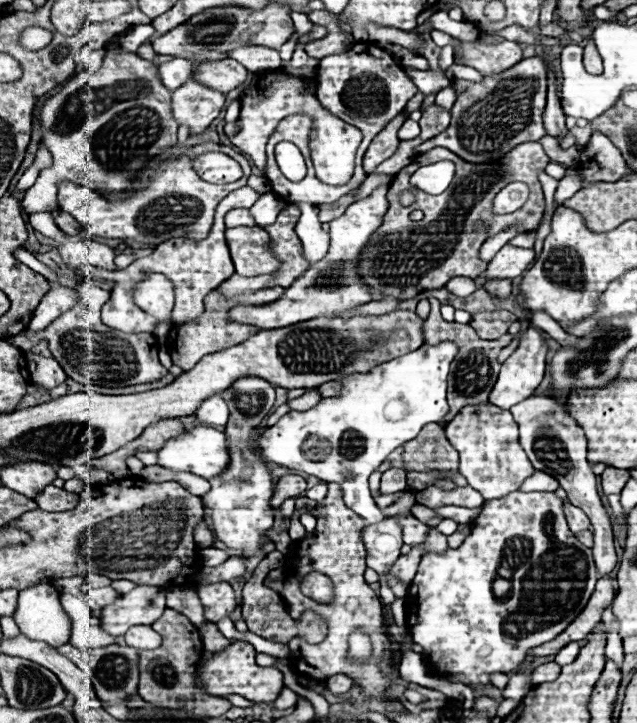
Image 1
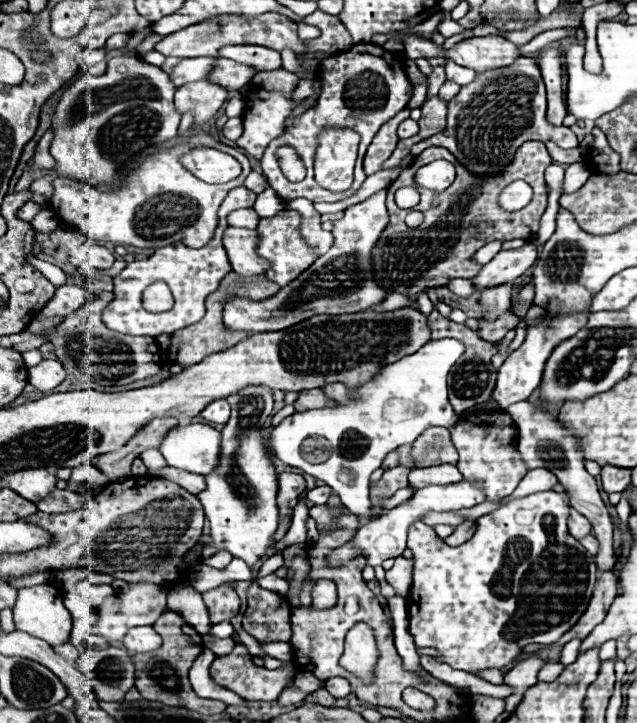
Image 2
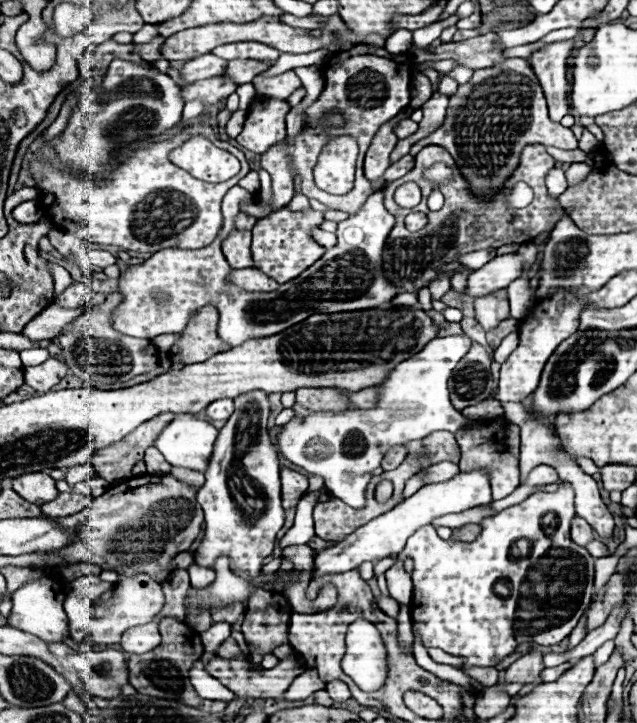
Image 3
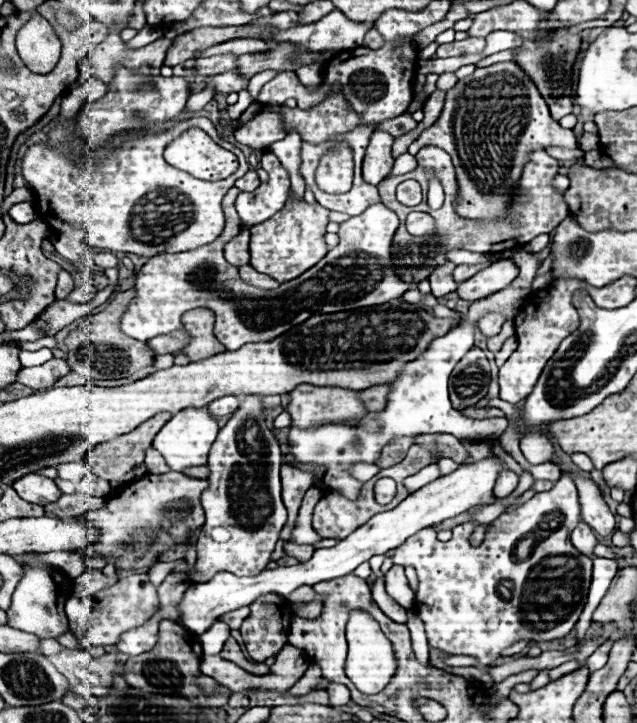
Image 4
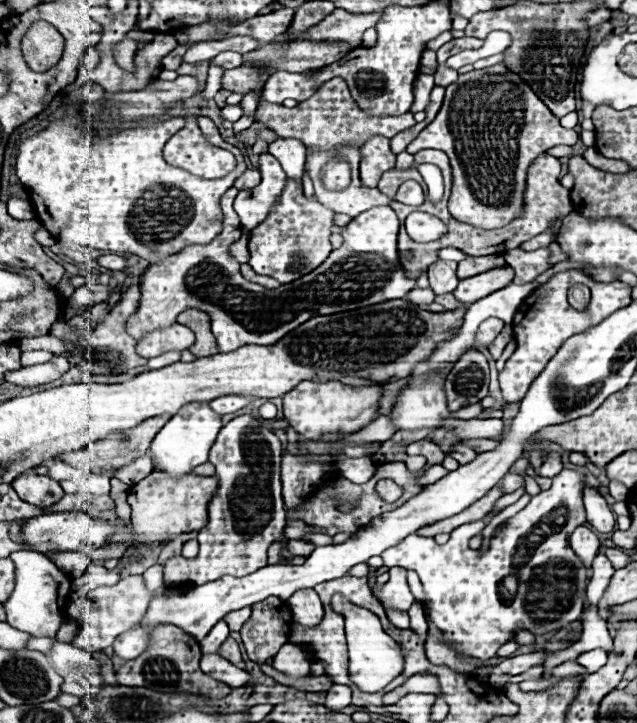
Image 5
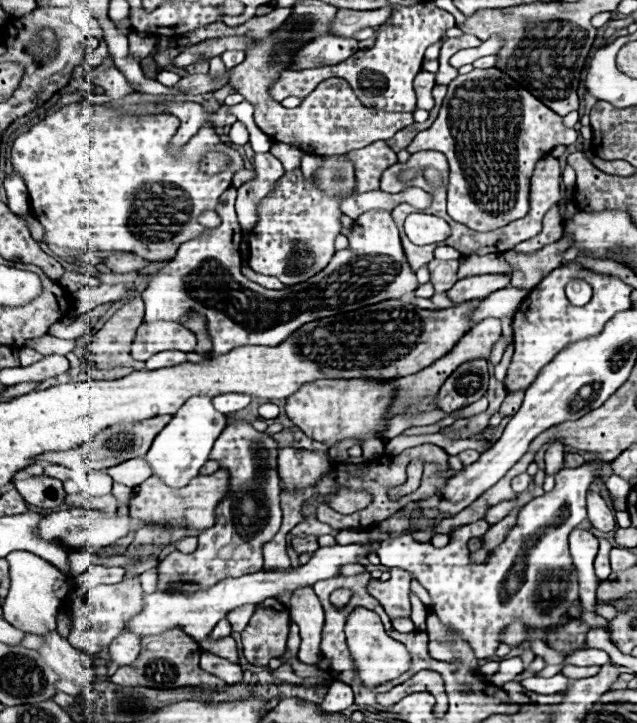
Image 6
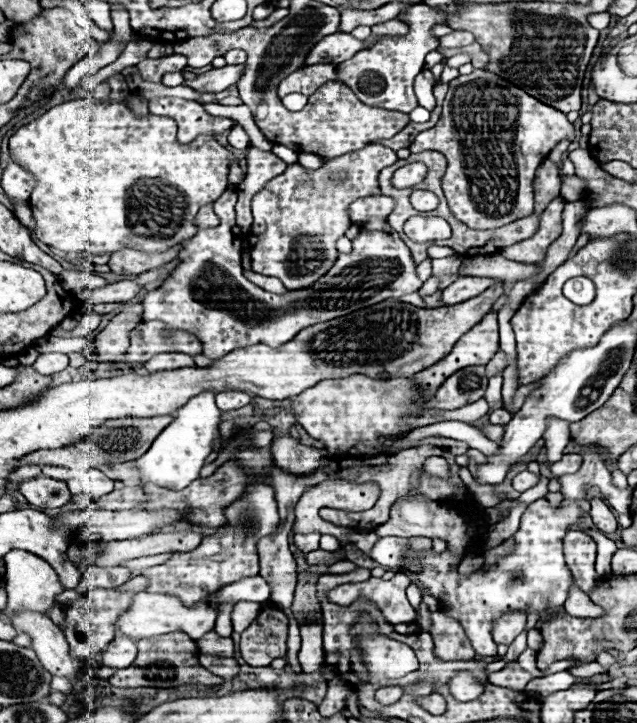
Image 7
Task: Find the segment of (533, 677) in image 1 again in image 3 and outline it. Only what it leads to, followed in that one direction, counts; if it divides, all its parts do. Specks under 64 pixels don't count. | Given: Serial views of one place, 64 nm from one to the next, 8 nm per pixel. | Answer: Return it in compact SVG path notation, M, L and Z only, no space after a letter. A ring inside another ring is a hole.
M566 662L566 664L562 664L562 666L556 666L556 668L544 668L542 670L542 680L544 682L554 682L556 678L560 678L568 668L572 668L572 662Z

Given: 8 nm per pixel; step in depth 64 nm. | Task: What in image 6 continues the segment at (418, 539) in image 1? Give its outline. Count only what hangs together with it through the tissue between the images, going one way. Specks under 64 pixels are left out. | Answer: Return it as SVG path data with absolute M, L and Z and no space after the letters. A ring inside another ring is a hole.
M594 464L560 470L554 476L554 490L530 500L520 510L516 526L508 532L504 542L480 564L470 558L468 541L487 532L490 524L485 519L457 529L444 548L432 546L432 542L416 542L410 534L404 534L382 542L376 554L382 566L412 572L430 592L430 612L466 640L476 658L490 658L500 646L502 630L510 622L524 622L530 628L548 630L570 618L570 608L578 602L578 576L570 562L570 552L566 550L566 538L570 530L586 518L586 492L596 478L600 478L600 474ZM510 574L520 578L520 588L512 596L504 590L504 582Z

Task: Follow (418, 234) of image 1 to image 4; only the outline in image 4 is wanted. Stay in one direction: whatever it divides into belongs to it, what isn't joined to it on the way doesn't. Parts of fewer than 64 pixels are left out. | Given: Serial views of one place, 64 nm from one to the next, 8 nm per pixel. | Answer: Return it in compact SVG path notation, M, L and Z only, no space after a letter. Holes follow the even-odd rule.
M424 146L416 154L416 160L418 160L418 168L416 170L404 174L404 176L394 176L394 178L388 176L378 184L378 192L380 192L380 198L382 198L384 206L388 206L400 218L400 226L398 226L398 230L394 234L394 242L392 242L392 266L394 266L394 272L398 274L398 278L402 278L402 282L420 284L422 280L426 280L436 266L442 266L446 262L446 252L450 252L450 250L470 250L470 252L488 254L488 252L502 252L502 250L508 250L508 248L518 248L520 244L530 242L538 234L550 234L562 222L562 218L570 216L570 210L568 210L566 202L562 200L562 194L554 192L554 188L550 186L550 180L558 174L558 168L560 168L558 160L548 156L544 150L534 150L534 154L530 154L530 158L526 160L526 166L522 170L520 188L530 190L530 202L526 202L526 204L516 204L514 202L510 206L508 218L504 218L504 222L470 222L466 218L458 218L458 214L454 210L454 202L458 198L458 180L456 180L456 174L454 174L454 166L452 166L450 154L446 154L442 148ZM428 168L436 170L440 174L440 178L442 178L442 186L444 186L444 192L446 192L444 206L440 210L430 210L426 200L416 208L402 206L394 198L396 186L400 182L412 178L412 180L418 180L422 184L424 194L426 194L428 192L428 176L426 176ZM412 210L428 212L434 218L434 222L436 222L434 234L430 234L430 236L410 236L406 232L404 220L406 220L406 214L412 212Z

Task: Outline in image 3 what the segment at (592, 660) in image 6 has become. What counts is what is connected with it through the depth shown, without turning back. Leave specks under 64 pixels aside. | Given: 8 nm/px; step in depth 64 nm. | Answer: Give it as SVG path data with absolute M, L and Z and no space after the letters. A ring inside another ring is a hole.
M604 642L604 644L594 652L594 662L596 662L596 666L604 664L604 662L610 658L612 652L614 652L614 642Z

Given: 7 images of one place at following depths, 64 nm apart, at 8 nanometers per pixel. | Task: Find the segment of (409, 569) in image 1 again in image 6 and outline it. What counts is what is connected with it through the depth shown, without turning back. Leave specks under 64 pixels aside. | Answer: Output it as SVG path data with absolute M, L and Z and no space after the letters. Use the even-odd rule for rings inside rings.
M392 568L390 580L370 580L368 594L374 596L386 610L390 618L410 616L410 578L412 574L406 570Z

